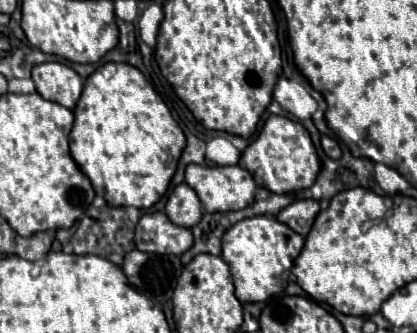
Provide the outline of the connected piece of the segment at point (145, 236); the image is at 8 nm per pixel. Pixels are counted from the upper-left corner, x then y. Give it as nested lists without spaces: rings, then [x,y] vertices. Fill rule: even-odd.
[[[161,211],[143,213],[135,227],[135,247],[145,253],[183,255],[193,245],[189,229],[173,225]]]

